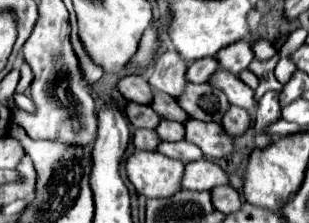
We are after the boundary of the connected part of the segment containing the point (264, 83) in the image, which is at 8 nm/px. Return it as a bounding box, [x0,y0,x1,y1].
[248,53,283,102]

